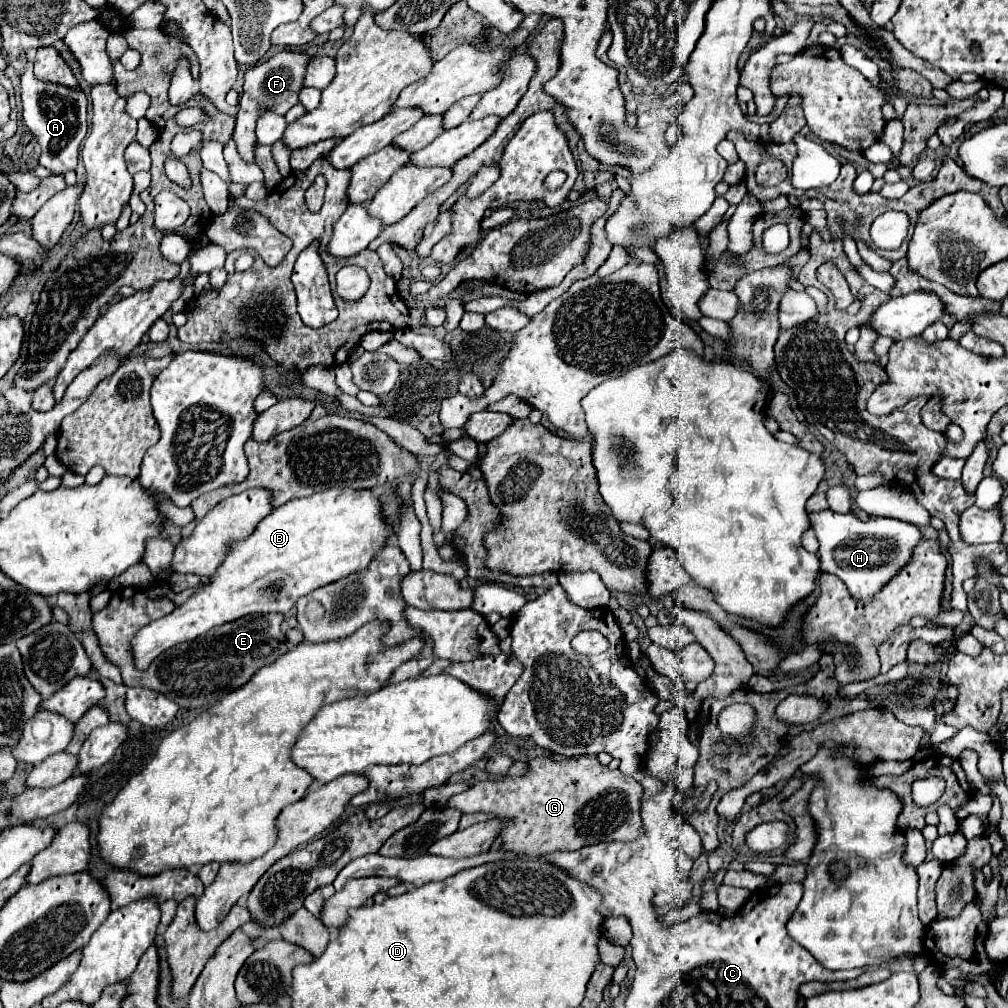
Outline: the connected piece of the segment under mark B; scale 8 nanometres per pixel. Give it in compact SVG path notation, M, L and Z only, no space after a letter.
M325 489L311 497L291 499L285 505L271 511L257 529L241 541L231 541L229 551L223 563L217 567L217 573L197 589L183 605L175 607L173 613L151 621L131 639L131 655L135 667L145 671L163 651L175 647L183 641L193 641L205 635L209 629L231 623L251 613L287 613L299 597L311 593L317 587L329 585L349 573L367 569L369 561L375 557L381 545L387 545L393 531L385 525L381 517L381 501L371 491L353 491L353 489Z

